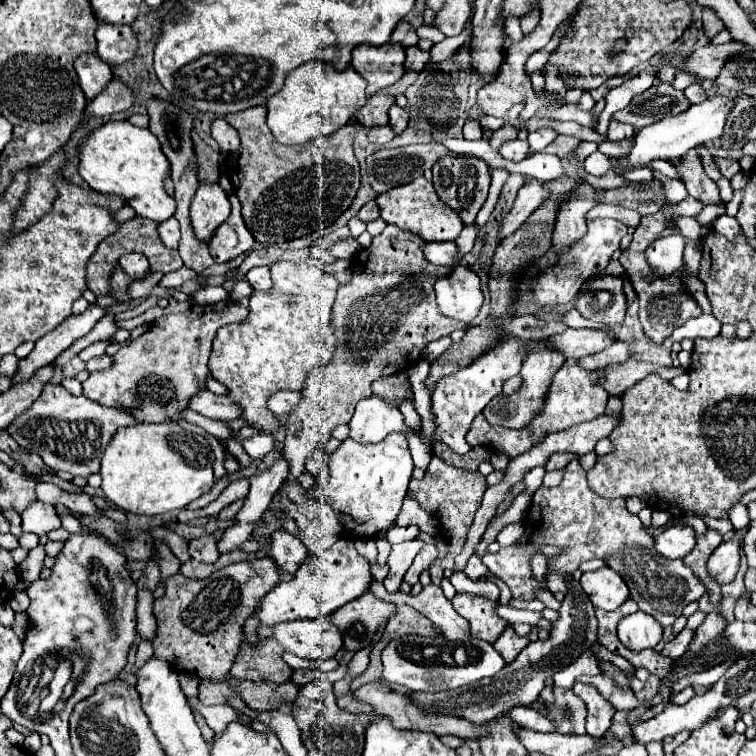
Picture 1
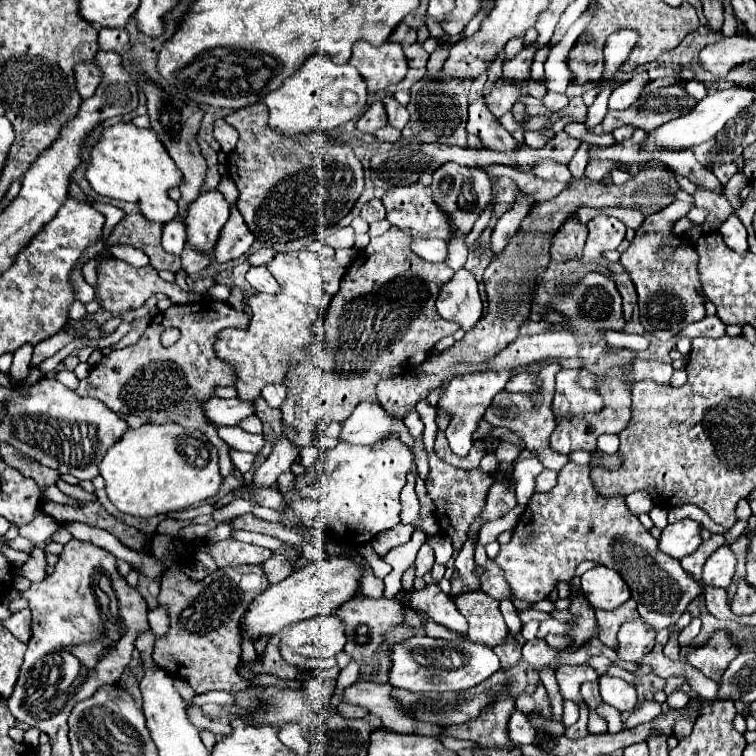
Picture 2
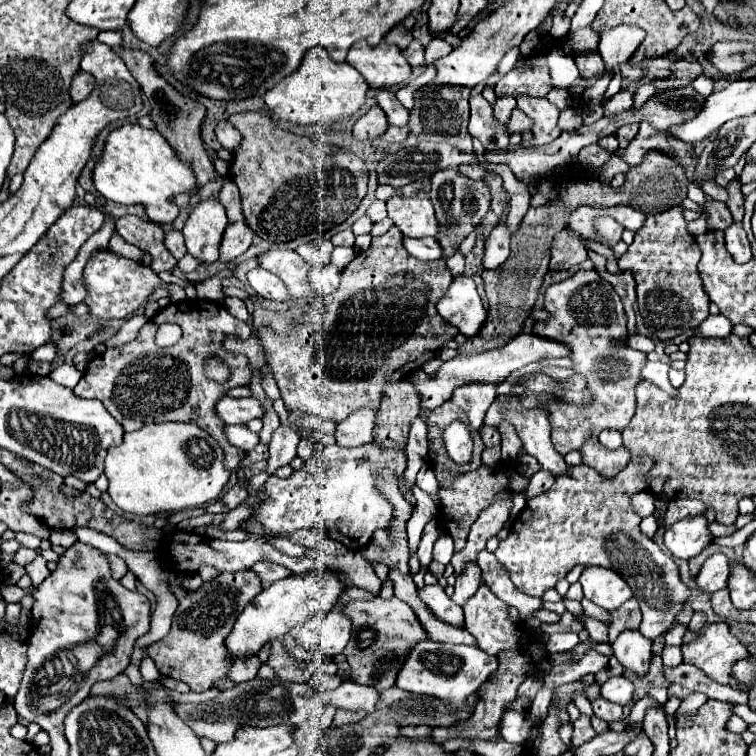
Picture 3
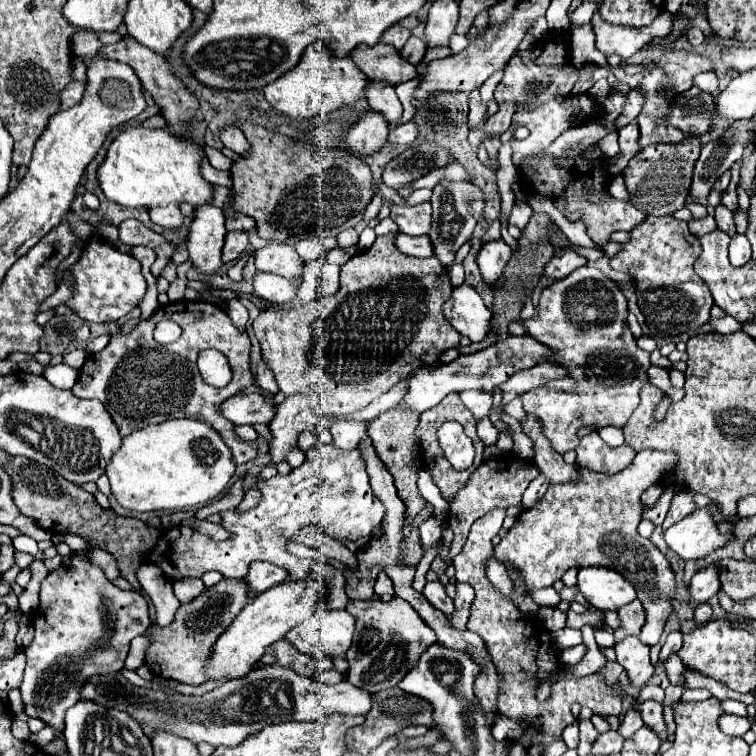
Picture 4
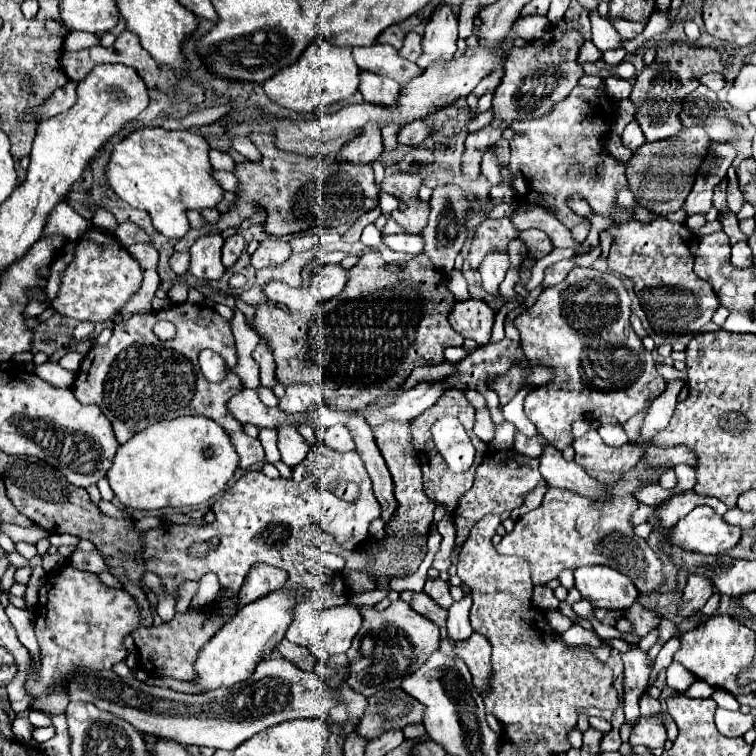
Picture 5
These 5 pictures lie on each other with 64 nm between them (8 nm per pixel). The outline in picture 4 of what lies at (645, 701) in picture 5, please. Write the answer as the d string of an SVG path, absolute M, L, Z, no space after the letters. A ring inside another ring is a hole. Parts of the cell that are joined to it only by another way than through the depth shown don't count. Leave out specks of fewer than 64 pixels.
M646 700L642 704L642 720L646 724L646 728L650 728L652 732L656 732L656 736L666 742L668 740L668 732L666 732L666 724L662 718L662 704L654 702L654 700Z

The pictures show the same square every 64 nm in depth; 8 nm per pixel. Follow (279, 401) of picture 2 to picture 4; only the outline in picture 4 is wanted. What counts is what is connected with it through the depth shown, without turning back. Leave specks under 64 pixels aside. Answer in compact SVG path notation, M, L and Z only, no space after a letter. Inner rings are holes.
M260 362L258 366L258 382L264 390L268 390L270 394L278 394L278 388L276 388L276 380L272 376L272 372L266 368L266 362Z

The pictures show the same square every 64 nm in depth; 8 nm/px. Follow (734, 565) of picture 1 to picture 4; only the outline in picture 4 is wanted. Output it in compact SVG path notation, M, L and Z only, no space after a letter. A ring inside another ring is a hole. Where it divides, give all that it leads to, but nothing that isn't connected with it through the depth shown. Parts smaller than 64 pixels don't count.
M710 562L706 568L698 570L690 580L690 596L696 602L706 602L720 590L720 564Z

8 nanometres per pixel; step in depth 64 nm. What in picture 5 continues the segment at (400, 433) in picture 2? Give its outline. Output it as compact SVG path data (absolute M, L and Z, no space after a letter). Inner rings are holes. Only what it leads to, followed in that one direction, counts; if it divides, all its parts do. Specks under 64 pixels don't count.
M336 424L336 426L330 426L330 428L318 428L316 430L316 436L318 436L318 442L320 444L324 444L324 446L336 450L336 452L354 450L352 434L342 424Z

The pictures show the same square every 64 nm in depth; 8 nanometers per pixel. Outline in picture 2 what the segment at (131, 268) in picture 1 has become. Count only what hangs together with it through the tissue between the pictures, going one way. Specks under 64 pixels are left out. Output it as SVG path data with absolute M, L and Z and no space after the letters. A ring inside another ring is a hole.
M114 246L114 248L110 248L110 252L112 252L112 256L120 258L126 264L132 264L136 268L144 268L148 264L148 256L142 250L132 248L132 246Z

